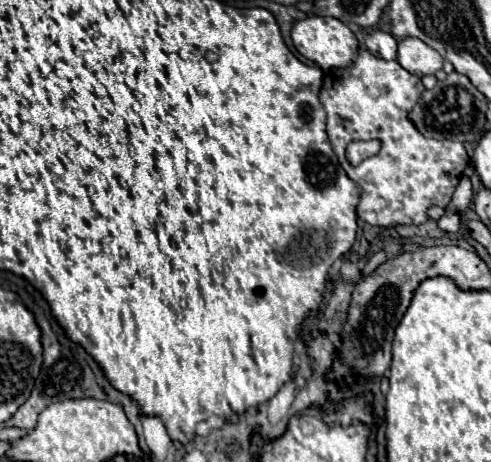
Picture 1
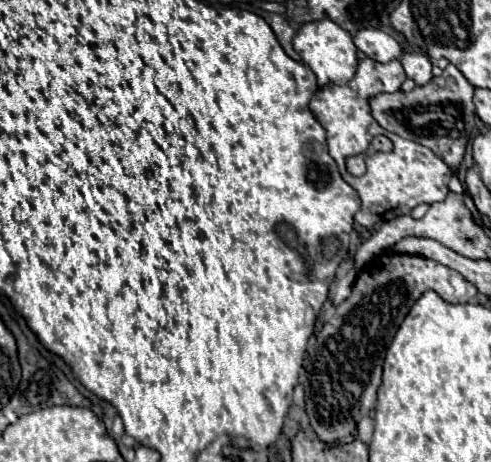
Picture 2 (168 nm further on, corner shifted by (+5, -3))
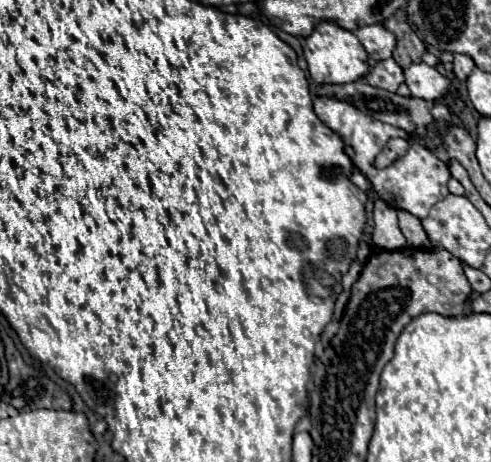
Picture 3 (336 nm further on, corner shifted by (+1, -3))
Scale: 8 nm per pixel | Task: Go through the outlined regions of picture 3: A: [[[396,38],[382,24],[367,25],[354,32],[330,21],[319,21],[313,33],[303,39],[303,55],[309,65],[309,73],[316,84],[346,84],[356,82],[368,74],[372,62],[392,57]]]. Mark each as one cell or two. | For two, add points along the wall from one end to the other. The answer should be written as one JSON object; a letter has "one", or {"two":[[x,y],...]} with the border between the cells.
{"A":{"two":[[354,32],[362,47],[371,62]]}}

